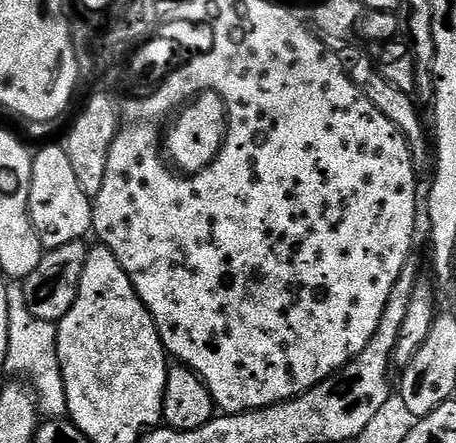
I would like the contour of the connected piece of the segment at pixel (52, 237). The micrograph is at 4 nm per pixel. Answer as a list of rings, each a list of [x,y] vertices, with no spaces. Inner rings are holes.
[[[66,146],[43,147],[39,152],[36,150],[31,164],[33,177],[29,185],[29,213],[33,221],[33,229],[37,229],[37,237],[41,241],[44,252],[61,249],[61,245],[69,245],[69,241],[86,240],[92,234],[93,201],[85,197],[73,173],[73,164],[67,156]]]

